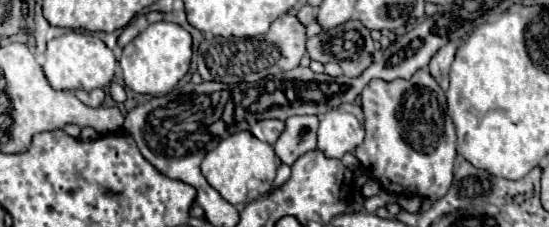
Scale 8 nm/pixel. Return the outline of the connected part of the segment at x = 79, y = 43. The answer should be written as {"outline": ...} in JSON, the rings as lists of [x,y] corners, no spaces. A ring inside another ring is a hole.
{"outline":[[[68,31],[66,35],[60,35],[48,43],[46,49],[46,61],[44,61],[44,75],[50,81],[54,89],[98,89],[110,85],[116,71],[116,57],[114,53],[100,41],[98,37],[90,33],[80,31]]]}

